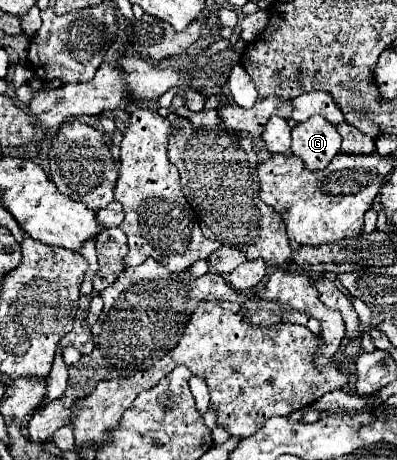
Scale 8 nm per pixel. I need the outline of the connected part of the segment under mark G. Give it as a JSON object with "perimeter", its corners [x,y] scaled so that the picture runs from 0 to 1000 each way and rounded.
{"perimeter":[[[781,254],[736,280],[736,333],[766,350],[776,367],[816,367],[856,328],[856,293],[836,267],[816,254]]]}

